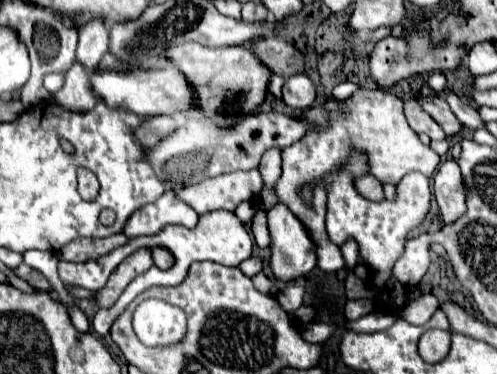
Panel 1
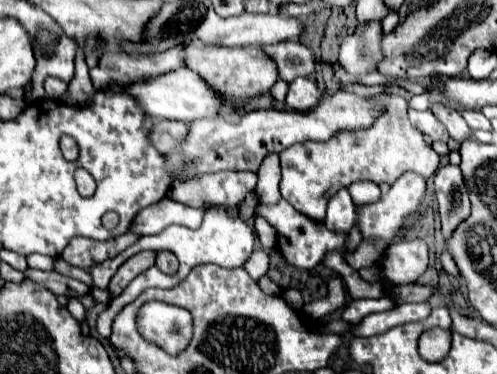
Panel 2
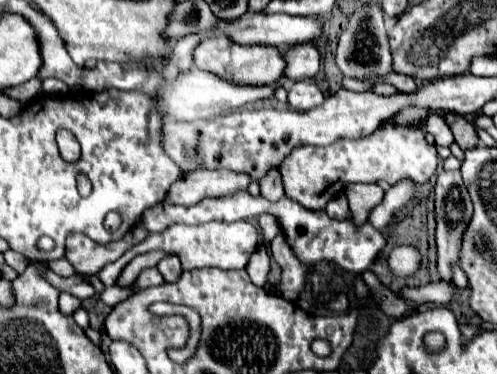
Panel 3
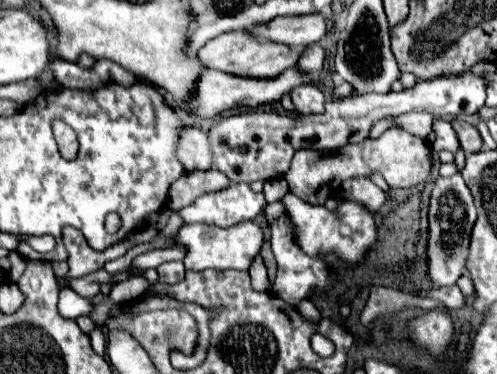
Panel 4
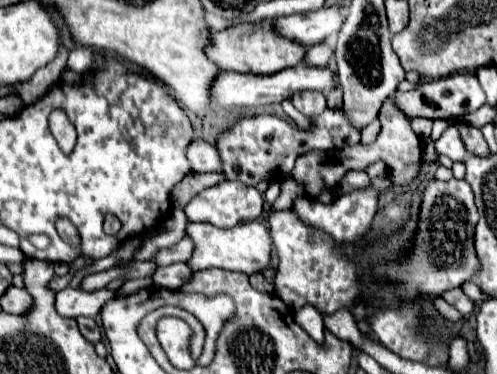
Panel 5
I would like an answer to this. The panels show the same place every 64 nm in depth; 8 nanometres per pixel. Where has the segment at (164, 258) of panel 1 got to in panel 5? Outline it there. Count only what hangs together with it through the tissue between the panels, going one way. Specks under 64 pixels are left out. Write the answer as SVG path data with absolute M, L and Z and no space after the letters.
M170 264L166 268L158 268L152 276L156 286L164 286L172 290L182 288L190 278L192 278L192 270L188 268L188 264Z

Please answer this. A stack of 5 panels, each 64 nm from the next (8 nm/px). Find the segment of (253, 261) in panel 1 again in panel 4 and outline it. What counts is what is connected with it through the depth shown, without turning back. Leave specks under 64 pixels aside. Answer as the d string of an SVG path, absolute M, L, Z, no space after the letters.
M256 260L252 270L250 270L250 278L252 278L252 288L254 290L270 290L270 282L268 282L268 274L266 274L266 266L264 260Z

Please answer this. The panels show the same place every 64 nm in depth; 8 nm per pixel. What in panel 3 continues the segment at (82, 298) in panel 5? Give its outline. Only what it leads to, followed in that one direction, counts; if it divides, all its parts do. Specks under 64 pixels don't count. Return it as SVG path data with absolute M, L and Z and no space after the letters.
M62 292L60 294L60 310L66 314L66 316L72 316L78 308L82 308L82 300L78 300L76 296L68 294L68 292Z

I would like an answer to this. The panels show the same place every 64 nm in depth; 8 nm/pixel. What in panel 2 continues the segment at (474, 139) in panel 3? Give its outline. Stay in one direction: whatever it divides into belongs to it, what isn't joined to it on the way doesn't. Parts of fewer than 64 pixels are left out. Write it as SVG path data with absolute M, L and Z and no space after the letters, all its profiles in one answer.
M434 104L434 106L432 106L432 112L434 112L434 116L448 128L450 136L452 136L456 142L462 144L464 140L470 140L470 138L472 138L472 132L470 132L466 120L462 118L462 114L460 114L458 110L454 110L454 108L446 106L446 104Z

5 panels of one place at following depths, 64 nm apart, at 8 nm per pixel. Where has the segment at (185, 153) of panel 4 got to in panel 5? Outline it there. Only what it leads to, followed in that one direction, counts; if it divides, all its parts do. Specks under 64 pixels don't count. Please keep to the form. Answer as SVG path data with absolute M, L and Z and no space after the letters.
M192 142L188 146L188 160L194 172L220 172L222 174L222 160L214 146L208 142Z

